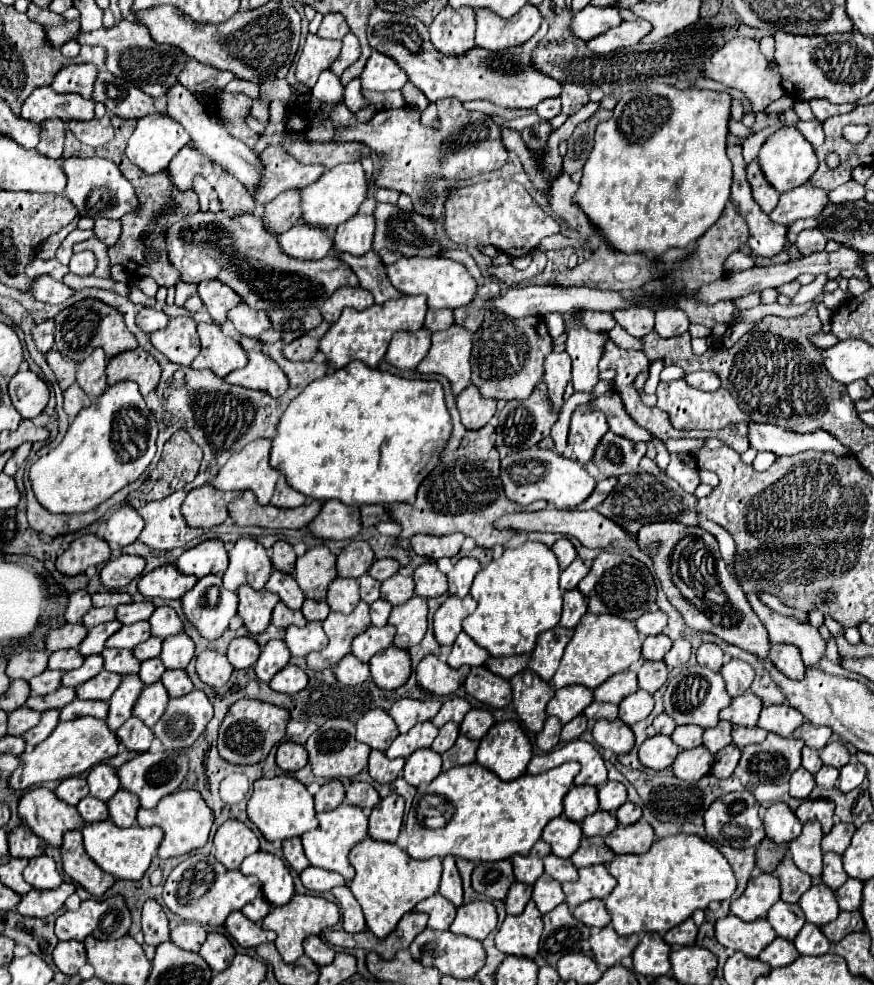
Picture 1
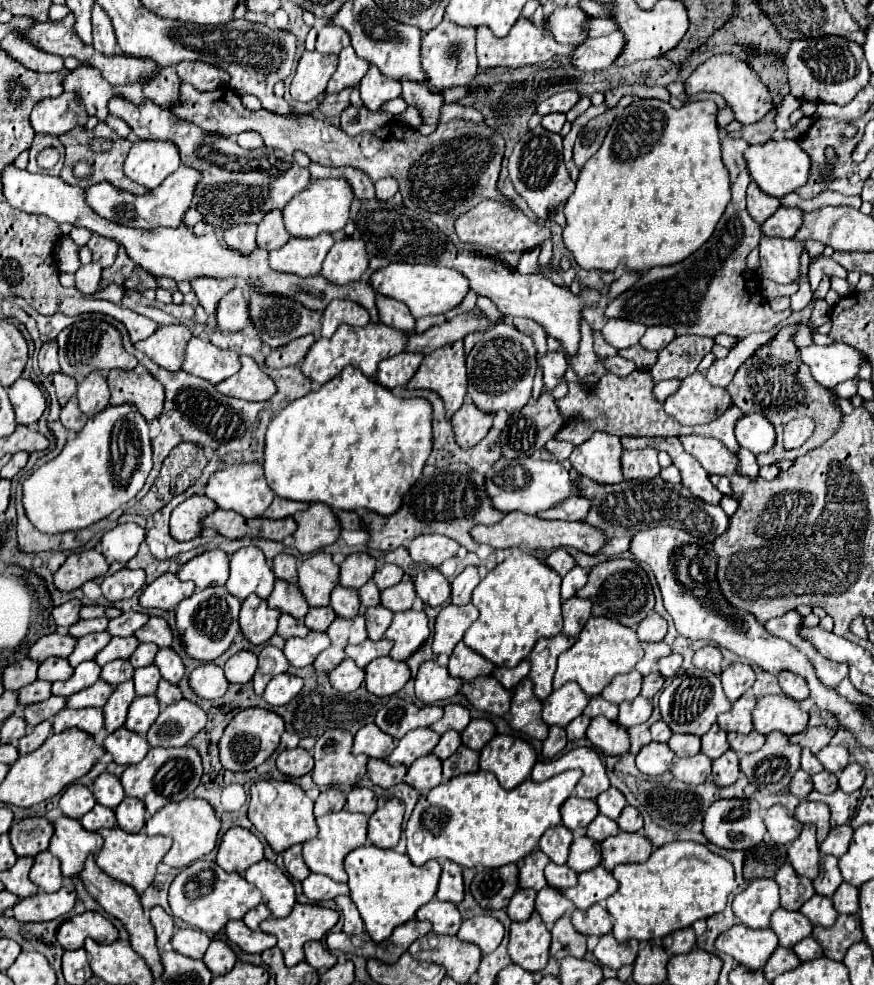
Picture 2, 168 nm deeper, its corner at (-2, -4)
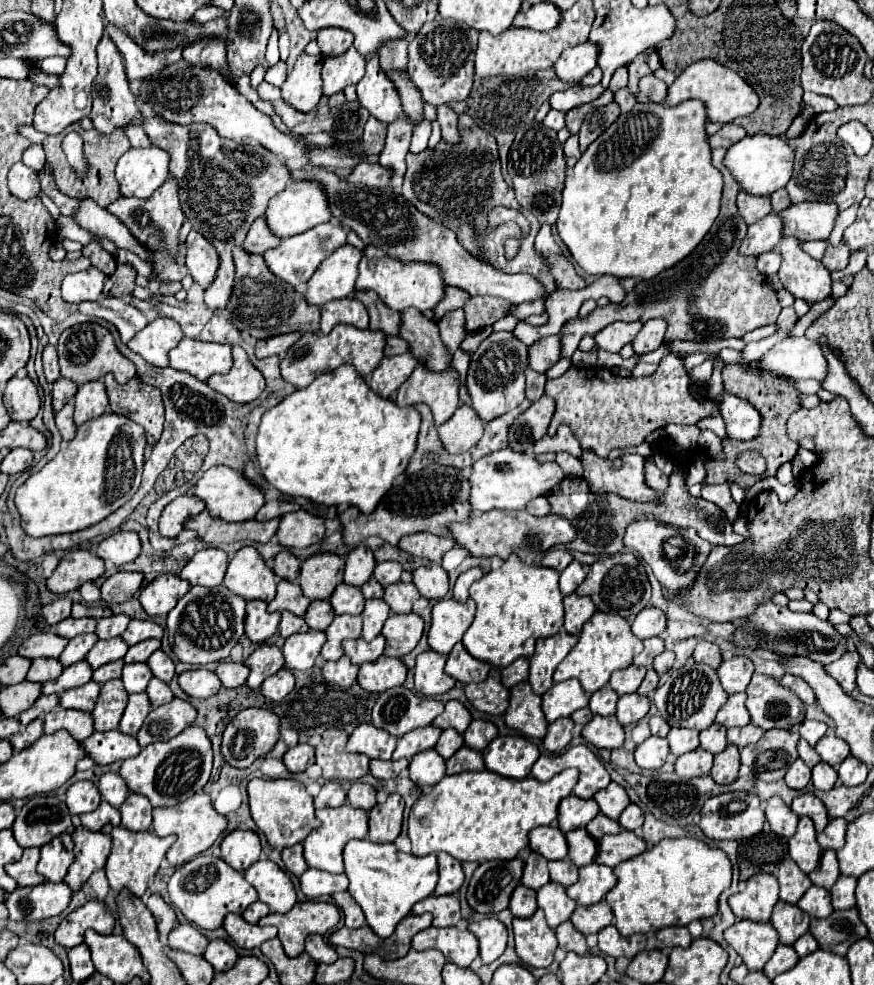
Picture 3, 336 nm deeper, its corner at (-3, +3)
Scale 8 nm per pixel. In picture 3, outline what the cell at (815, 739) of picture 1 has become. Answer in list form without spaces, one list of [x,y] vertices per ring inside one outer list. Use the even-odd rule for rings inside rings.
[[[802,721],[800,725],[798,725],[798,733],[800,733],[800,737],[804,737],[812,747],[826,735],[826,723],[822,723],[822,721]]]

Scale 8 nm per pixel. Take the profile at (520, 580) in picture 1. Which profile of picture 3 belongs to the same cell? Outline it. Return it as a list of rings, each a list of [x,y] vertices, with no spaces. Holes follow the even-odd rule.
[[[510,555],[498,569],[472,583],[470,597],[476,601],[474,623],[464,633],[466,651],[494,667],[506,667],[518,657],[530,657],[540,637],[562,631],[564,607],[558,589],[558,573],[548,567],[528,567],[516,555]]]

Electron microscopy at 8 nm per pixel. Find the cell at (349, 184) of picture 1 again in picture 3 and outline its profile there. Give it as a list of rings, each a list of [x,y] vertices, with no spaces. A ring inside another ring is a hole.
[[[294,181],[292,185],[288,185],[282,193],[278,193],[276,197],[270,199],[270,205],[264,213],[266,225],[268,229],[284,239],[284,237],[292,237],[298,233],[304,233],[320,223],[326,223],[332,219],[330,211],[328,211],[328,201],[326,201],[326,193],[322,191],[322,187],[314,181]]]

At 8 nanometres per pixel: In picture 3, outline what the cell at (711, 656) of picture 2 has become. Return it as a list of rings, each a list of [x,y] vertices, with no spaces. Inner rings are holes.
[[[698,641],[696,649],[694,649],[694,661],[696,661],[696,663],[706,663],[706,665],[710,665],[712,669],[716,669],[716,667],[722,663],[718,645],[708,643],[708,641]]]

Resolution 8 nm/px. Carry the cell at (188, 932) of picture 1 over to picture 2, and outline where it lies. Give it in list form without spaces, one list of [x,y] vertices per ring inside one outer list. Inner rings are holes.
[[[181,928],[171,938],[173,950],[181,952],[181,954],[185,954],[189,958],[203,958],[209,942],[211,940],[209,940],[207,934],[203,934],[199,930],[193,930],[193,928]]]

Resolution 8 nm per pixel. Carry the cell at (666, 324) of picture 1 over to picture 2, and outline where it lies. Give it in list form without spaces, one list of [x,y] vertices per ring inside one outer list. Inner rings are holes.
[[[649,326],[641,338],[641,346],[647,350],[663,350],[669,342],[675,340],[675,332],[669,326]]]

